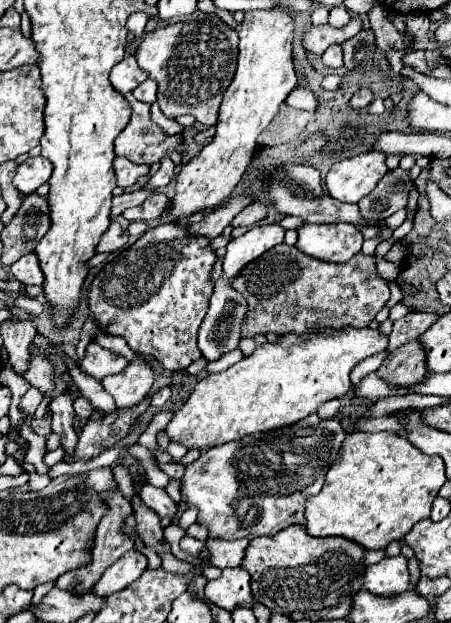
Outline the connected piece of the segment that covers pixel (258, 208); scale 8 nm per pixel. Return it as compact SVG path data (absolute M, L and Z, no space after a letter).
M253 203L253 205L249 205L247 209L243 209L235 219L233 219L233 227L241 227L241 225L245 225L245 227L253 227L253 225L257 225L261 219L265 219L267 217L267 203Z

